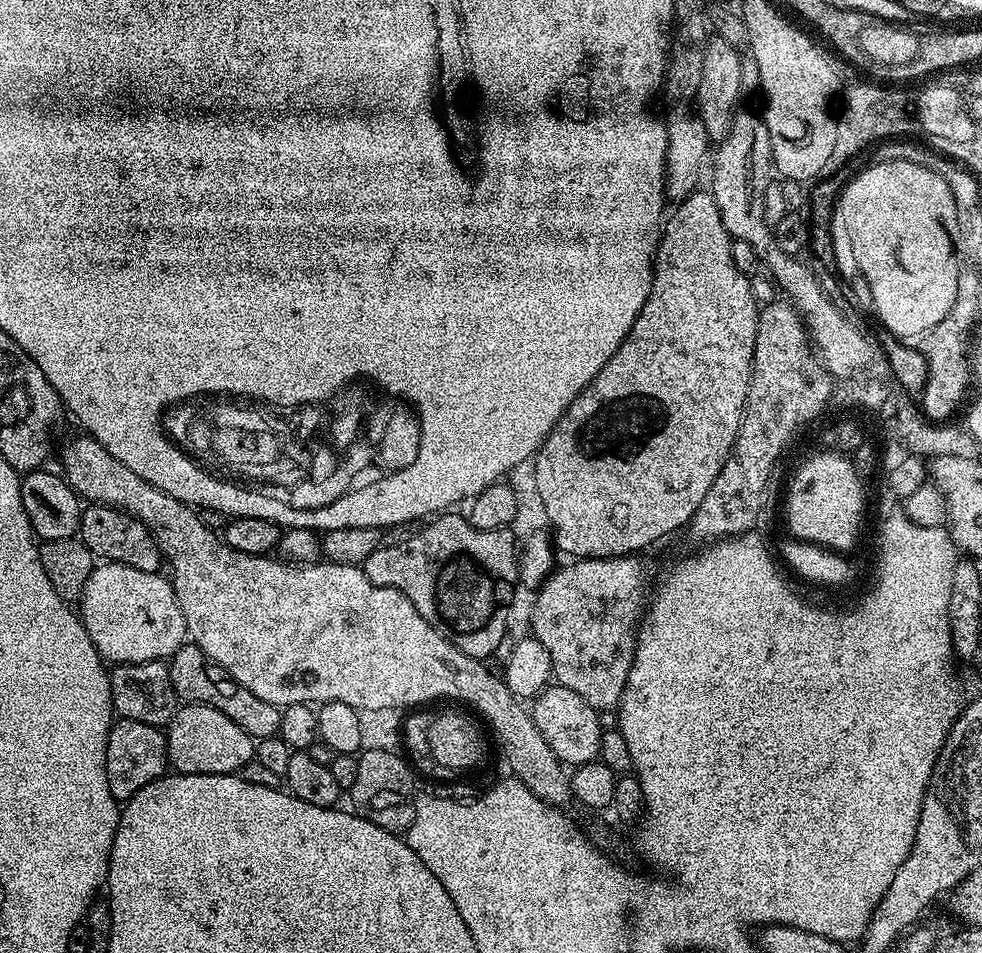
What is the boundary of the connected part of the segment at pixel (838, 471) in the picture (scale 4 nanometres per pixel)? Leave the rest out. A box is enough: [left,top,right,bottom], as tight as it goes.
[784,450,864,553]

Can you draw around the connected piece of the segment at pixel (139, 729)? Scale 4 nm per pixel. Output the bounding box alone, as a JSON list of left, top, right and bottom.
[106,718,169,802]

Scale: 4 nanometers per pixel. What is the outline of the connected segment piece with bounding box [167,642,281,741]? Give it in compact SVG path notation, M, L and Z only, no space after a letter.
M185 642L180 649L167 661L170 674L170 682L173 683L173 690L181 701L189 704L205 704L214 710L222 710L226 718L238 722L242 730L251 736L253 741L265 740L277 735L280 731L281 709L270 702L262 702L262 698L250 694L246 686L234 682L217 664L206 658L198 645Z

